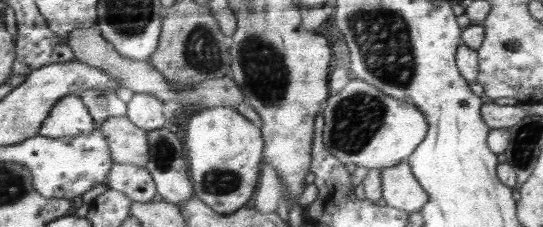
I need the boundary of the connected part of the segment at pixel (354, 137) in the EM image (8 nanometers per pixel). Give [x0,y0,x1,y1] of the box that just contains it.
[323,80,428,168]

